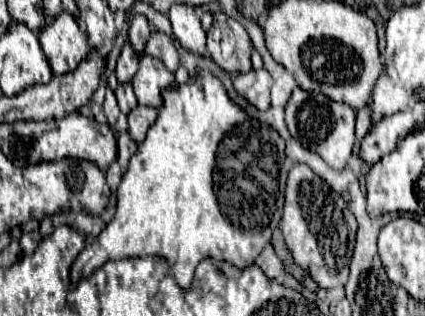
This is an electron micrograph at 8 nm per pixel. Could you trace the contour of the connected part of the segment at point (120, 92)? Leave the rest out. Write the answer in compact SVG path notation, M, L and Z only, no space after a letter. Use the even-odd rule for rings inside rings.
M118 83L118 87L116 87L116 97L118 97L118 105L120 105L122 113L128 113L130 109L134 109L134 107L138 105L130 83Z

